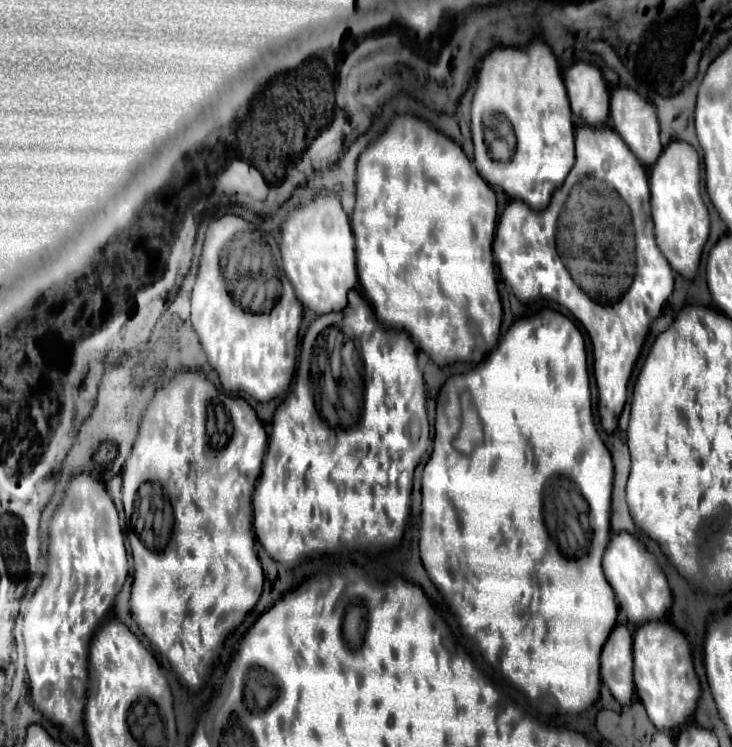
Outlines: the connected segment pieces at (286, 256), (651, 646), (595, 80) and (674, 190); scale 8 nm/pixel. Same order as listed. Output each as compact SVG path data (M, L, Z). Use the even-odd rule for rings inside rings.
M332 194L316 196L312 202L292 210L282 224L282 266L296 290L296 298L314 314L340 312L348 304L348 292L358 281L355 239L350 218Z
M652 622L652 626L640 626L634 634L634 684L636 694L642 700L650 722L656 730L674 730L682 726L698 706L700 680L694 672L690 644L684 634L668 622Z
M584 62L574 64L564 76L564 84L568 88L572 112L580 122L588 126L602 126L608 122L610 90L596 66Z
M674 140L664 148L656 166L650 170L650 192L656 244L674 272L686 280L694 280L702 248L708 240L710 218L700 194L700 158L688 142Z

